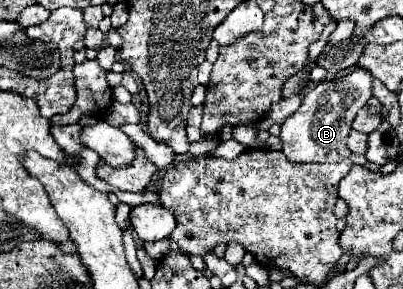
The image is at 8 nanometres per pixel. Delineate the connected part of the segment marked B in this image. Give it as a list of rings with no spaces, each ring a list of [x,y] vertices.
[[[357,67],[347,77],[321,81],[313,89],[309,89],[305,93],[303,105],[291,117],[287,117],[281,127],[279,137],[287,159],[295,163],[339,163],[351,157],[351,151],[347,149],[347,137],[355,113],[361,107],[365,107],[367,101],[373,97],[371,85],[373,85],[373,75]]]

